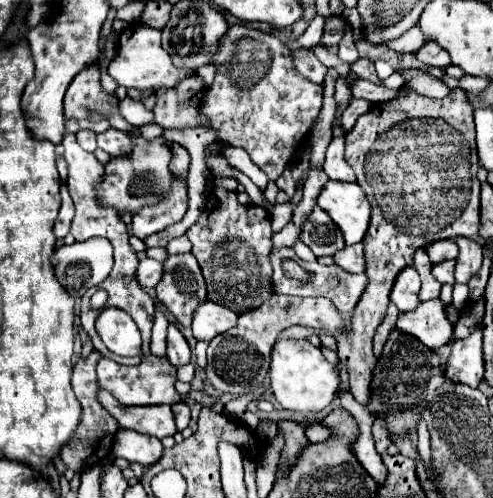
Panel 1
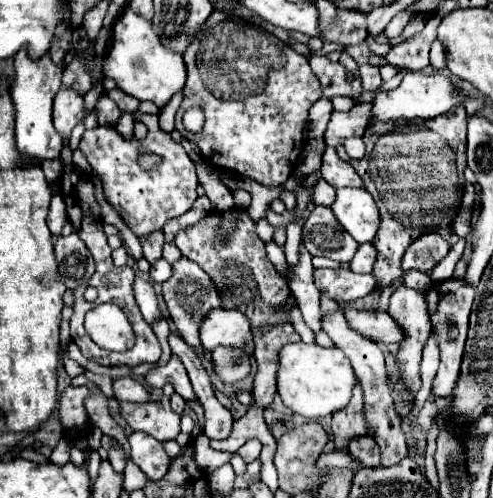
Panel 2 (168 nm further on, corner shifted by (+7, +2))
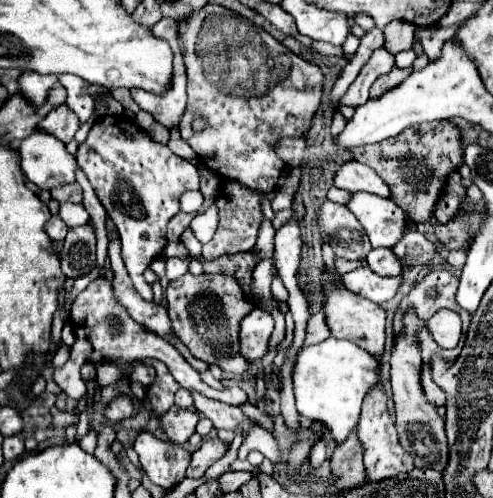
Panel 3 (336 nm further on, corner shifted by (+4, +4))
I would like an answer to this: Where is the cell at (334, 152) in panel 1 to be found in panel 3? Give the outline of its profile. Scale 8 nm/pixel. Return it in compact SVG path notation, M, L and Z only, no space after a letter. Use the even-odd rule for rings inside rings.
M358 161L342 165L334 177L334 185L338 189L346 189L350 193L358 193L358 191L374 193L384 199L388 199L392 195L390 187L384 183L384 179L380 179L374 169L358 163Z

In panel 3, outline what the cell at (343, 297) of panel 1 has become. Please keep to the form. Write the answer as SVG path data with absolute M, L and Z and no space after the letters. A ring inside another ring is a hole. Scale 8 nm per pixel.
M368 267L350 271L344 275L344 285L352 293L362 295L374 303L390 301L396 295L400 283L402 283L402 277L380 277L372 273L372 269Z

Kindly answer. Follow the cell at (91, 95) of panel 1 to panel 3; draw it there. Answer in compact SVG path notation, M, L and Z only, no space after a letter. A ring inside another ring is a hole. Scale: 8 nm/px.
M60 105L52 109L48 117L44 117L36 129L48 135L54 135L62 143L70 143L74 139L74 133L78 131L78 117L66 105Z

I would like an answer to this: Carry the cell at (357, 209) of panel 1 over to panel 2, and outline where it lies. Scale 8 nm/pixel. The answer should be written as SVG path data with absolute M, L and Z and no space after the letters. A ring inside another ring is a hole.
M341 187L331 205L337 221L357 243L373 241L379 227L379 211L373 197L365 189Z

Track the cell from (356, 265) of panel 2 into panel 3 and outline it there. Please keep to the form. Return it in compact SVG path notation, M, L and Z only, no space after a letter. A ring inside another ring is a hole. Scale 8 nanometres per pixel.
M372 249L366 257L368 267L378 273L380 277L390 277L390 275L402 275L404 265L400 259L392 253L392 249Z

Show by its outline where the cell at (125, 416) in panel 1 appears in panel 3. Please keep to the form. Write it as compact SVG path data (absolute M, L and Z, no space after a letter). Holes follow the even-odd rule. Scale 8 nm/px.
M174 405L160 417L160 425L172 443L186 443L198 425L198 413L192 409L180 409Z

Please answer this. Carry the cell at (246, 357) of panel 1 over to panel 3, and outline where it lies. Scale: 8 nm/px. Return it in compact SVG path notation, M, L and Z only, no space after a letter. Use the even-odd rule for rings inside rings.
M380 383L368 393L368 397L362 405L362 413L360 413L360 421L358 421L358 439L360 439L362 453L364 453L364 467L366 467L368 481L390 479L390 477L396 477L400 473L408 473L414 469L412 455L408 451L404 451L402 445L398 443L394 423L386 409L386 395L384 395Z

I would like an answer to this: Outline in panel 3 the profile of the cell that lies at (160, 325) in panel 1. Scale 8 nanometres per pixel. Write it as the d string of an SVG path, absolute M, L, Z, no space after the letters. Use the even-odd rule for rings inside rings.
M124 115L98 117L86 141L78 145L76 161L116 225L134 289L144 301L152 301L152 287L142 279L142 273L166 247L166 225L180 211L180 195L198 189L196 165L180 159L166 145L154 143L144 129Z

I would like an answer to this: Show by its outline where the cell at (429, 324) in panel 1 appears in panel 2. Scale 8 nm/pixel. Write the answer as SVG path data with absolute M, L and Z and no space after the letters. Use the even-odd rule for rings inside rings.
M343 309L351 329L355 329L359 335L365 335L373 341L383 341L383 343L401 343L405 339L405 331L397 327L393 317L389 313L379 313L379 311L359 311L359 309Z

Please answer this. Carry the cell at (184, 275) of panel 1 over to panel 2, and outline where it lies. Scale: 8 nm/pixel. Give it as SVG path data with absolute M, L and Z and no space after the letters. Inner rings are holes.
M181 257L171 267L173 267L173 275L161 285L163 287L163 299L167 303L167 309L169 309L173 323L175 323L177 331L181 333L181 337L185 339L185 343L189 343L191 347L201 347L199 337L197 337L199 335L199 323L207 311L221 307L221 299L217 295L215 285L209 279L209 275L201 267L197 267L197 263L193 263L191 259Z

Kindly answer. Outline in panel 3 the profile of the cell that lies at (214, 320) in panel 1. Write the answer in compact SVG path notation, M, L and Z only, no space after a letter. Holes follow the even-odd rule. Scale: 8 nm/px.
M254 309L240 325L240 351L248 361L260 359L268 351L274 319L264 309Z

